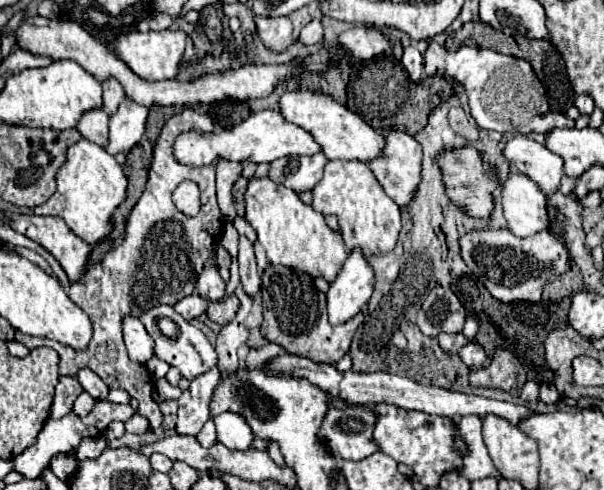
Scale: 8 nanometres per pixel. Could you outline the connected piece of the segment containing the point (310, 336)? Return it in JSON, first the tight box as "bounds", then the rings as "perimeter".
{"bounds":[260,265,364,365],"perimeter":[[[268,265],[262,281],[264,281],[262,285],[264,323],[260,327],[262,337],[266,337],[272,343],[278,343],[290,355],[310,357],[312,361],[328,365],[334,365],[348,353],[350,341],[358,325],[364,321],[364,311],[354,315],[344,325],[332,327],[326,317],[326,295],[314,287],[314,279],[308,277],[306,273],[280,265]]]}

